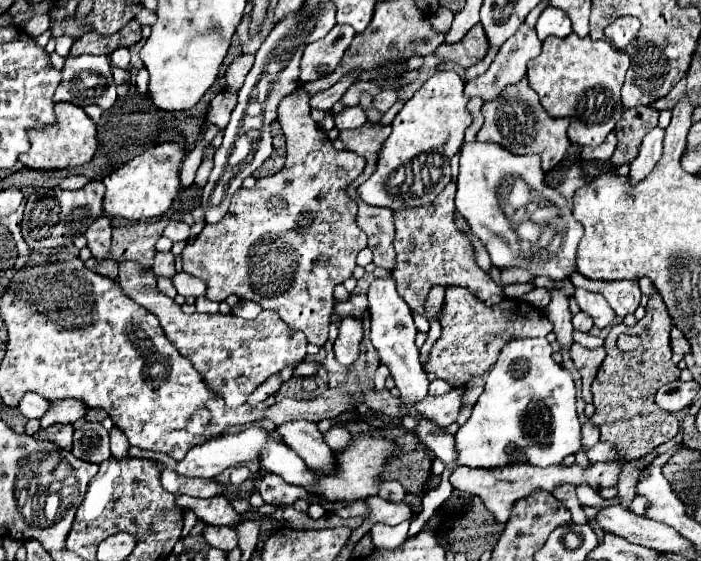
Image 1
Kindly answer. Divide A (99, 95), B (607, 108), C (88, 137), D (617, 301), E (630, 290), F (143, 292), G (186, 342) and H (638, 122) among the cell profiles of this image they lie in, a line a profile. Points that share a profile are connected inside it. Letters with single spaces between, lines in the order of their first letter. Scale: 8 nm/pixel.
A
B
C
D E
F G
H

